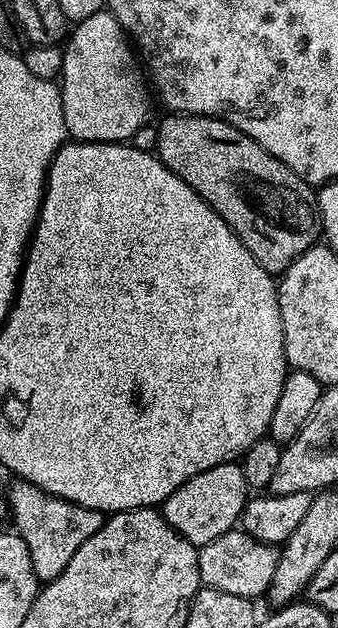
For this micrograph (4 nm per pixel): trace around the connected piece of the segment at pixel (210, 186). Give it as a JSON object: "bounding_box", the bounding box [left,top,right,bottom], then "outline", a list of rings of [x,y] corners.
{"bounding_box":[157,115,321,275],"outline":[[[167,115],[163,122],[158,122],[159,143],[157,146],[157,156],[165,167],[169,167],[169,171],[173,171],[173,175],[180,177],[185,183],[189,183],[189,187],[193,187],[193,191],[197,191],[197,195],[201,195],[201,199],[213,211],[217,211],[217,215],[221,219],[225,219],[225,223],[231,230],[241,239],[241,243],[245,243],[245,247],[249,247],[249,251],[253,255],[253,259],[257,259],[257,263],[261,263],[261,267],[265,267],[265,271],[272,275],[282,275],[292,263],[300,257],[300,255],[316,244],[321,237],[321,222],[313,204],[312,186],[306,185],[304,181],[297,176],[289,167],[285,167],[285,163],[281,163],[273,155],[269,155],[269,151],[265,151],[265,147],[261,147],[253,139],[249,139],[249,135],[245,135],[237,127],[233,127],[229,122],[223,121],[219,117],[188,117],[186,115]]]}

